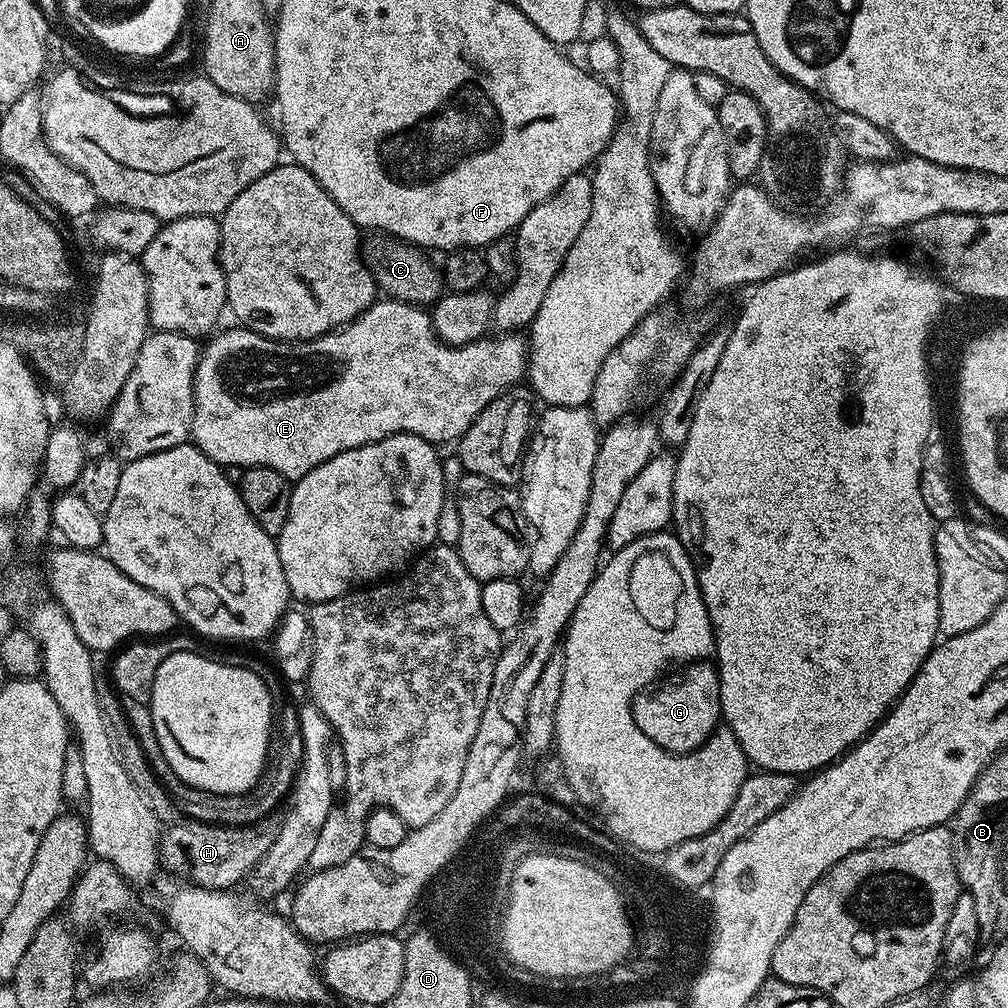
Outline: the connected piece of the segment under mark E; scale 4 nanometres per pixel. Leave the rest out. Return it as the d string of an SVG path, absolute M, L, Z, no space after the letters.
M391 298L377 299L376 303L370 305L357 320L313 340L299 342L272 340L269 336L259 336L258 333L251 332L249 328L235 327L228 328L225 332L217 331L211 337L213 340L208 345L206 343L203 345L200 360L196 364L196 377L192 380L194 418L192 419L191 443L200 448L202 454L210 457L215 464L223 466L233 463L243 468L273 468L278 470L278 474L282 474L287 480L293 482L301 480L303 476L310 474L310 470L322 466L322 462L326 462L346 450L354 450L363 444L373 444L379 440L385 440L388 436L397 436L403 432L411 436L420 436L427 444L433 446L448 444L451 440L452 443L459 441L474 422L474 418L478 418L478 414L482 414L482 410L486 410L486 406L490 406L490 402L494 402L494 398L498 398L509 388L517 387L525 379L530 365L530 345L523 335L496 334L491 338L481 338L472 344L463 344L455 348L444 344L436 337L432 317L421 305L407 304Z

